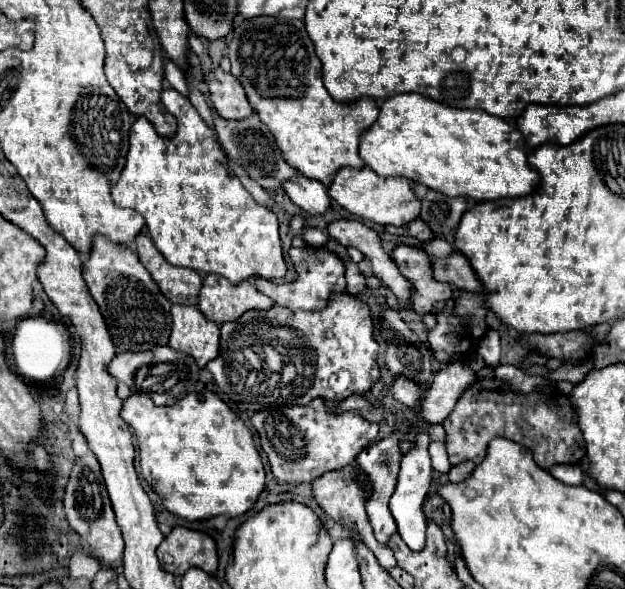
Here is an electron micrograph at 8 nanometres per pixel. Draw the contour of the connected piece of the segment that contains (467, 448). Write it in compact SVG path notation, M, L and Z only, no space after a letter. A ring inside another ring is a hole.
M476 378L458 398L454 410L442 422L442 426L446 430L446 448L452 466L466 460L480 464L486 456L490 440L496 436L526 446L540 468L550 468L554 464L578 466L586 456L584 438L578 422L574 422L574 408L570 398L564 396L554 384L538 386L530 394L522 396L498 378Z

